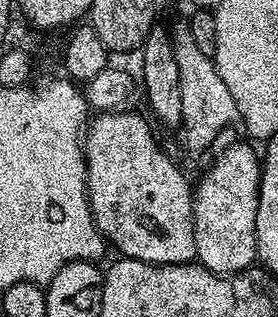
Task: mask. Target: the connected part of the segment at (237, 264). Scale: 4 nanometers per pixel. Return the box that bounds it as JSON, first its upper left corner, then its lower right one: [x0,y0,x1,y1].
[193,144,262,276]

